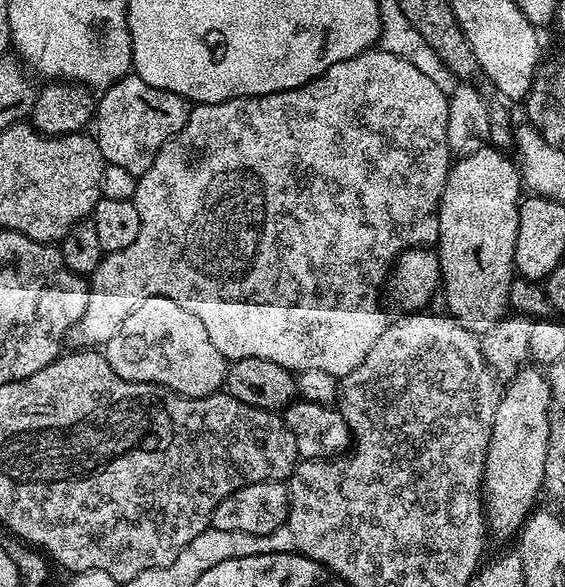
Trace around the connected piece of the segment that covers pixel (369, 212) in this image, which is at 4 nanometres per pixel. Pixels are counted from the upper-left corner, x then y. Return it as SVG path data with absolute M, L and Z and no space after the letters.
M378 46L364 50L337 66L329 66L316 80L300 88L274 92L264 96L234 96L231 100L216 104L197 104L187 113L185 126L153 158L153 166L135 181L134 201L137 214L141 214L141 231L137 239L125 250L109 252L103 256L89 276L89 302L85 314L81 314L77 325L80 345L105 346L117 334L121 322L154 296L173 298L185 306L191 314L197 314L213 346L221 350L228 362L241 358L269 358L296 373L305 370L325 370L337 378L349 375L373 350L373 342L381 338L389 323L379 305L381 289L389 279L393 261L405 245L419 246L424 243L422 224L436 219L439 199L445 190L447 175L453 163L449 150L447 127L449 126L449 96L440 87L413 66L412 62L396 54L383 52Z

